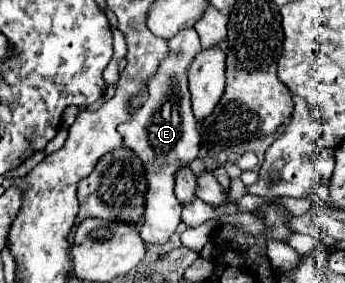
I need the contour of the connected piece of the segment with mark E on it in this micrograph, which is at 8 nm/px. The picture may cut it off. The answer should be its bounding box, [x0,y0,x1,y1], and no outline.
[119,28,201,243]

